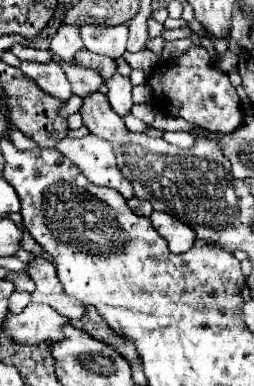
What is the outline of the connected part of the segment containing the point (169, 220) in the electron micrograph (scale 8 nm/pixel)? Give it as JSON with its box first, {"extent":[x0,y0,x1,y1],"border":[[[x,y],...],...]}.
{"extent":[149,212,195,254],"border":[[[153,212],[149,216],[151,224],[155,226],[155,230],[167,240],[169,250],[173,254],[179,252],[187,252],[193,242],[195,242],[195,232],[189,226],[183,226],[183,222],[179,222],[177,218],[165,214],[165,212]]]}

